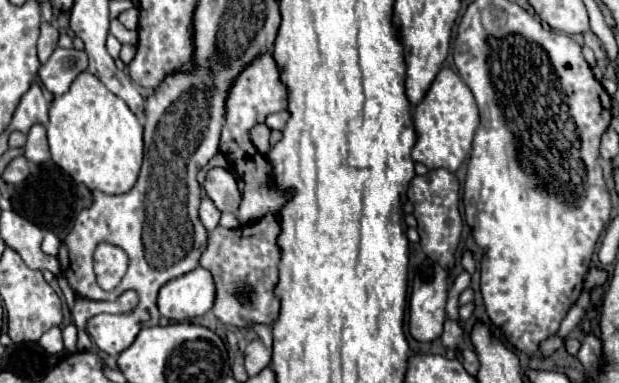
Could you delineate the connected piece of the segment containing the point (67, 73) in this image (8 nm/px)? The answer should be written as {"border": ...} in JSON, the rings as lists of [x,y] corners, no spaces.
{"border":[[[55,48],[51,58],[39,68],[39,78],[51,94],[65,94],[77,74],[87,70],[87,54],[75,48]]]}

